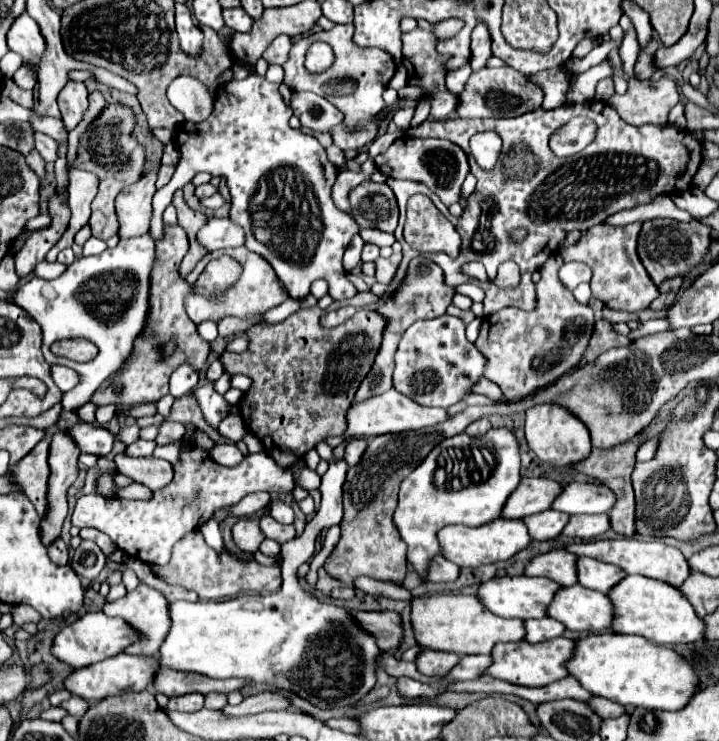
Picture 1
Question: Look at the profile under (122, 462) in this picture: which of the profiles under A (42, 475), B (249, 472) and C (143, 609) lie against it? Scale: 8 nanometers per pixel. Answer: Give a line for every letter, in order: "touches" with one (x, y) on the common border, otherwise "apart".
A: apart
B: touches (168, 483)
C: apart

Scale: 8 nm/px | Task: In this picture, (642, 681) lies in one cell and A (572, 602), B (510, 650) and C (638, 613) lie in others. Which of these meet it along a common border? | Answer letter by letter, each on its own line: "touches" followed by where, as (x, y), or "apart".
A: touches (600, 631)
B: touches (568, 659)
C: touches (641, 636)

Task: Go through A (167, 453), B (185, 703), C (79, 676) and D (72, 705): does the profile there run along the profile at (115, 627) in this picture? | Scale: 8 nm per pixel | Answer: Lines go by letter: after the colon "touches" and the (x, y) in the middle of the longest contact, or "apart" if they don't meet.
A: apart
B: apart
C: touches (98, 661)
D: apart

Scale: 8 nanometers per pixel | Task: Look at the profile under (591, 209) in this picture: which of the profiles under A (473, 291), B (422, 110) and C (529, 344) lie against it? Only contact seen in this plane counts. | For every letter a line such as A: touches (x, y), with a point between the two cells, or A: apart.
A: touches (474, 284)
B: touches (419, 124)
C: touches (516, 307)

